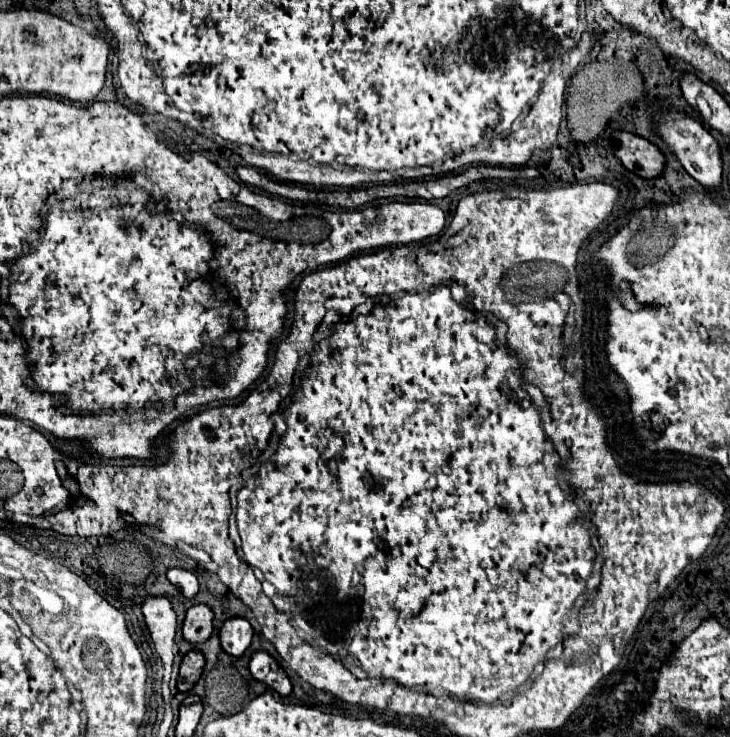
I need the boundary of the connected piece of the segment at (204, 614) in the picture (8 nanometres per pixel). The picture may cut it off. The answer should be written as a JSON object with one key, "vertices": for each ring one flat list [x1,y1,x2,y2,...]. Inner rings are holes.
{"vertices":[[194,605,186,611,186,619,184,619,184,639,188,643,204,643,210,635,212,635,212,619,214,613,210,611,210,607,206,605]]}

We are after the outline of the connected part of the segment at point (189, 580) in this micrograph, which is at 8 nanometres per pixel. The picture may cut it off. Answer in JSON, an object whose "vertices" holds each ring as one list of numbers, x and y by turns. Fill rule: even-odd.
{"vertices":[[178,567,168,569,168,581,172,585,176,585,180,589,180,593,188,599,198,593,198,579,194,573,190,573,186,569,178,569]]}

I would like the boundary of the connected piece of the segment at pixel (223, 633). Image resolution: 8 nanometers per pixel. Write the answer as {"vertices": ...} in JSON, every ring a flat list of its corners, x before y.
{"vertices":[[242,617,228,619,220,629,220,643,228,655,240,657,252,641,252,625]]}

